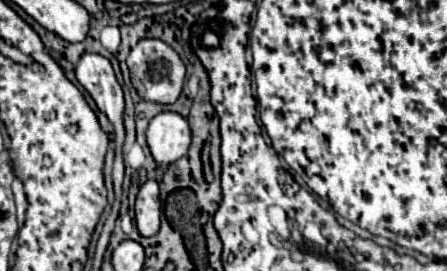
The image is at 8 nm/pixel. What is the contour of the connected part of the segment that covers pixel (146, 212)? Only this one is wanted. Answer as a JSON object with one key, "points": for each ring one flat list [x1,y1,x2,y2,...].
{"points":[[148,179,136,197,136,227,138,233,142,237,152,237,156,235,158,227,160,227,160,191,158,191,158,183,156,179]]}

